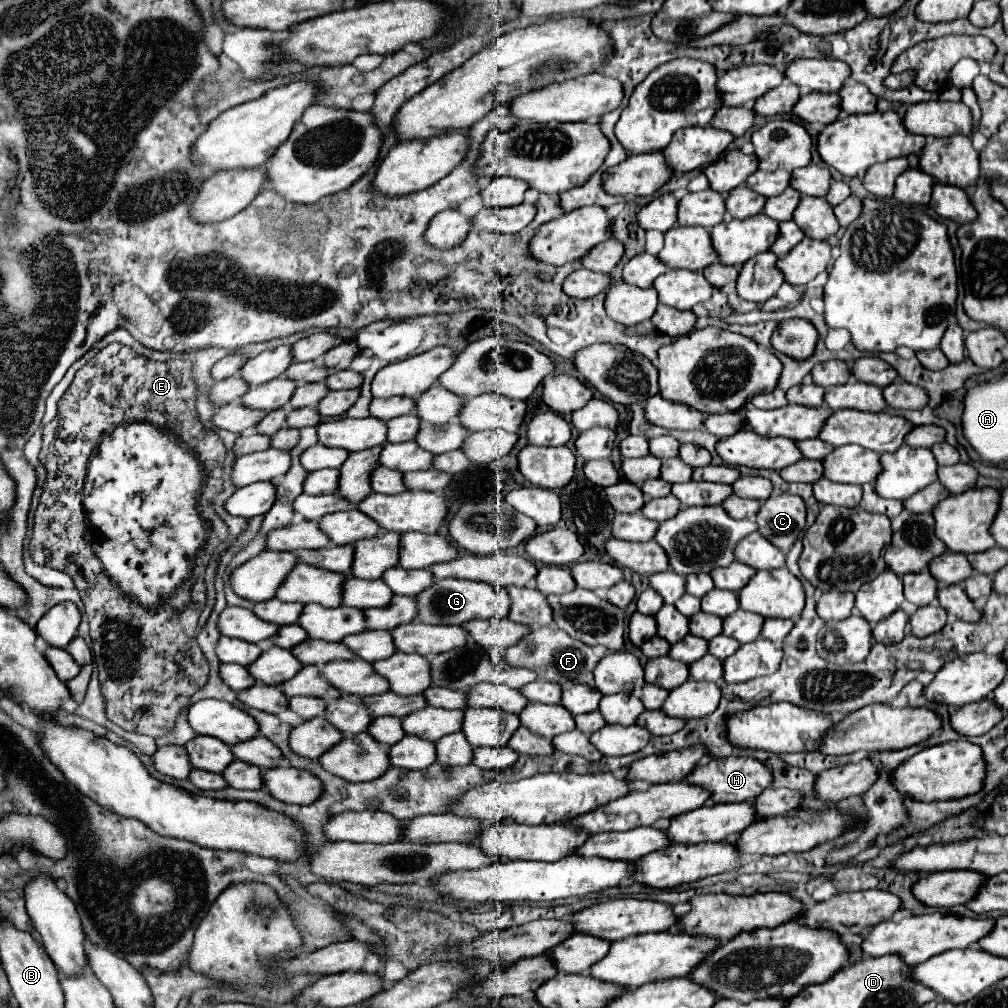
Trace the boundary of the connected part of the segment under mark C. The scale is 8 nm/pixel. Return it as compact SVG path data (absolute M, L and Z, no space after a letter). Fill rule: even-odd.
M787 492L771 496L757 512L759 532L783 554L787 554L805 530L805 514L805 502L801 496Z

